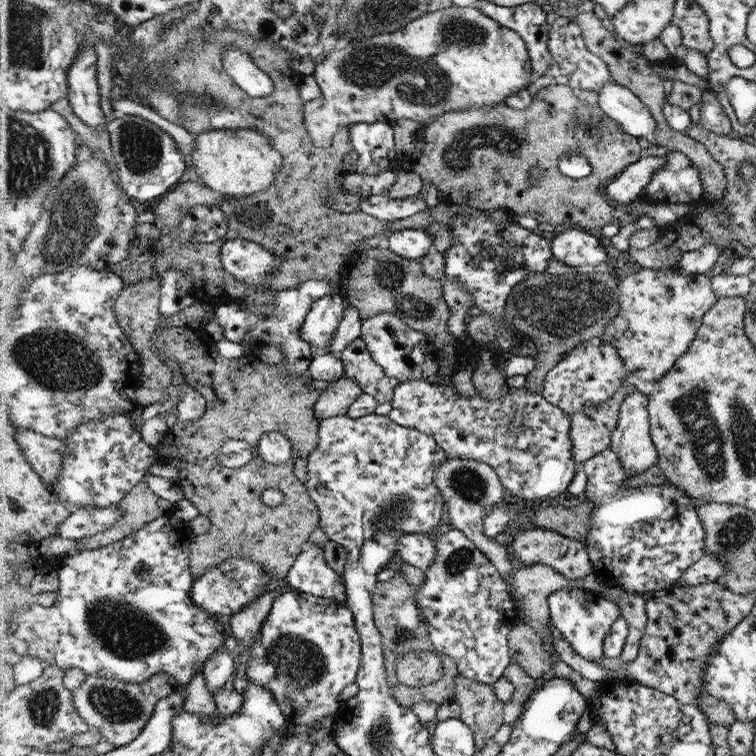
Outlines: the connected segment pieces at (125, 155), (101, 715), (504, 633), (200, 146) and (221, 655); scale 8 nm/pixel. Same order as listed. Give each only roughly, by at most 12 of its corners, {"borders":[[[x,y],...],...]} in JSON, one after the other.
{"borders":[[[140,115],[108,123],[120,185],[164,198],[188,168],[176,140]],[[172,673],[146,684],[87,676],[73,692],[82,718],[115,748],[145,731]],[[461,530],[437,535],[416,604],[435,650],[492,685],[516,600]],[[254,130],[198,135],[193,162],[212,190],[268,188],[284,158]],[[225,646],[205,666],[216,694],[236,672],[238,660]]]}

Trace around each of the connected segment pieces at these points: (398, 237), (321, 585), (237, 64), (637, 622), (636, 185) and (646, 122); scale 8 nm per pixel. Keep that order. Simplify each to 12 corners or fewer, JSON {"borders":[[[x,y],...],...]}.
{"borders":[[[424,229],[393,231],[385,247],[408,260],[428,254],[432,238]],[[322,547],[301,553],[286,577],[293,590],[348,608],[344,578]],[[228,45],[225,69],[250,97],[274,92],[274,80],[239,46]],[[626,593],[616,600],[629,628],[619,658],[640,653],[648,626],[646,596]],[[665,156],[639,158],[606,186],[621,204],[639,200]],[[608,83],[598,106],[636,139],[656,133],[650,110],[622,84]]]}

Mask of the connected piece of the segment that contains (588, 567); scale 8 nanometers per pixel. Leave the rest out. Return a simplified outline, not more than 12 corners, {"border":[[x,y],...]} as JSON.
{"border":[[546,528],[514,534],[522,567],[544,564],[566,580],[594,573],[585,542]]}

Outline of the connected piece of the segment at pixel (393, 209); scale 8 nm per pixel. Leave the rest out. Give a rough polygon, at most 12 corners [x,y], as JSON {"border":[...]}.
{"border":[[420,195],[390,199],[364,196],[359,210],[378,220],[396,221],[427,211]]}

